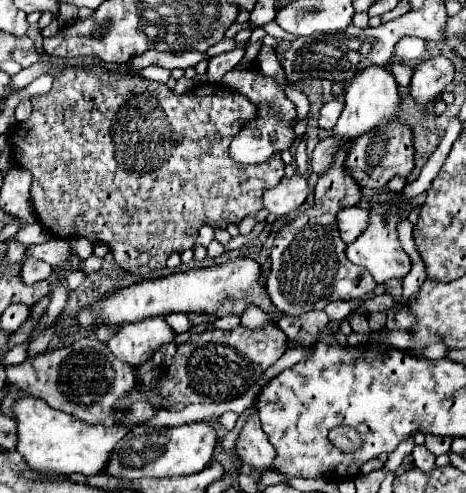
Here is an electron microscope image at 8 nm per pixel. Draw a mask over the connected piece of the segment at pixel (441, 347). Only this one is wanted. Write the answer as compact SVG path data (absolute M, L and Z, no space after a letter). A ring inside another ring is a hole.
M444 343L428 345L428 347L422 349L422 355L428 357L428 359L442 359L442 357L446 357L446 345Z

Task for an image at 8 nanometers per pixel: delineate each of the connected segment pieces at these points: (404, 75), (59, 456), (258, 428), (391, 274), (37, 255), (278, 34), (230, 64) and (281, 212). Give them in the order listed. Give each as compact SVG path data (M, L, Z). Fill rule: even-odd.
M392 63L390 67L396 83L402 87L402 89L408 89L410 85L410 77L412 77L412 67L408 63Z
M20 397L14 401L12 411L18 421L16 451L36 473L58 473L62 477L72 473L96 475L104 469L112 447L130 431L122 427L88 427L86 423L72 419L72 415L48 407L48 403L38 397Z
M258 415L250 417L236 441L236 453L240 459L248 465L252 465L256 471L266 473L272 471L272 463L276 457L276 449L272 447L268 435L262 429L262 423Z
M388 189L380 191L378 195L372 197L370 205L372 205L372 215L370 215L370 225L368 231L364 231L364 235L360 235L360 239L356 239L356 243L350 243L346 247L346 255L354 265L360 265L364 269L370 271L370 275L374 277L376 283L386 283L390 279L404 279L410 273L412 267L412 259L408 257L408 253L402 249L398 233L396 233L396 223L408 215L408 211L412 207L418 207L424 203L424 195L418 195L412 201L406 201L402 197L402 193L392 193Z
M50 239L50 241L46 241L46 243L40 243L40 245L28 245L26 247L28 251L28 257L32 257L32 259L38 259L38 261L44 261L44 263L50 263L52 267L54 265L60 265L60 263L64 263L64 261L68 261L70 259L70 263L72 263L72 269L80 269L80 259L76 259L74 255L72 255L72 249L70 249L70 243L68 241L64 241L64 239Z
M272 21L272 23L262 25L262 29L264 29L268 35L276 37L278 41L280 41L280 39L292 39L292 35L288 35L288 33L286 33L286 31L284 31L284 29L282 29L278 23L274 23L274 21Z
M236 47L228 53L220 53L216 57L210 59L210 65L208 65L208 71L206 71L206 77L210 83L220 83L222 75L230 69L234 69L238 65L238 61L244 57L244 49Z
M292 175L292 177L282 177L282 181L264 191L262 197L262 207L276 215L276 217L284 217L292 211L296 211L308 197L308 183L302 175Z

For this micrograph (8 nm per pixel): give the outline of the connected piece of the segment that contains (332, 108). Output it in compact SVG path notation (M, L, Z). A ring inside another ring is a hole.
M338 99L328 101L328 103L322 107L322 111L320 111L318 127L322 127L322 129L332 129L332 127L336 125L342 109L344 109L344 101L338 101Z

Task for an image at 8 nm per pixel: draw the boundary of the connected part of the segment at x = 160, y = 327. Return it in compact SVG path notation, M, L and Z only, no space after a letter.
M148 319L148 323L130 323L122 327L108 341L108 349L124 363L138 367L150 361L164 343L172 343L176 335L178 333L164 319Z

